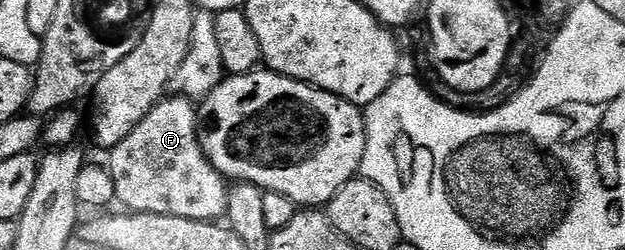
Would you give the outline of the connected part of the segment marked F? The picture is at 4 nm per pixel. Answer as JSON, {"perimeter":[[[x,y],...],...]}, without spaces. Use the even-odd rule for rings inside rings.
{"perimeter":[[[164,97],[149,116],[109,152],[115,202],[137,214],[181,216],[215,222],[227,212],[228,179],[218,174],[199,143],[199,115],[190,98]]]}

